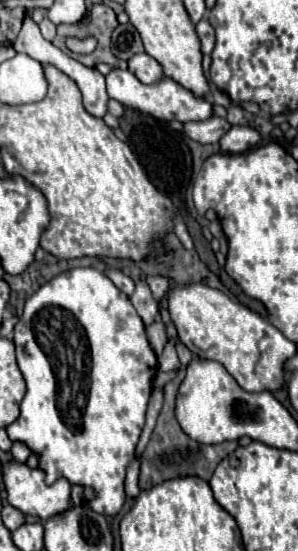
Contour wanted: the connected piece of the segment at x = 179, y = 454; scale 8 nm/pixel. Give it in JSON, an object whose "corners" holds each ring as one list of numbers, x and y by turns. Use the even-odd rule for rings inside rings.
{"corners":[[178,369,174,379,164,385,164,405,162,405,162,411,158,415,156,427,152,431,152,437,150,437,150,441,146,445,146,451,140,457,138,485,140,485,142,491,150,489,152,485,160,485,164,481,170,481,170,479,176,479,176,477,188,477,188,475,210,481,216,465,238,447,238,441,224,441,224,443,218,443,218,445,202,445,202,443,192,441,180,429,180,425,178,425,178,421,174,417,174,401,176,401,176,391,178,391,182,379,184,379,184,371]]}

